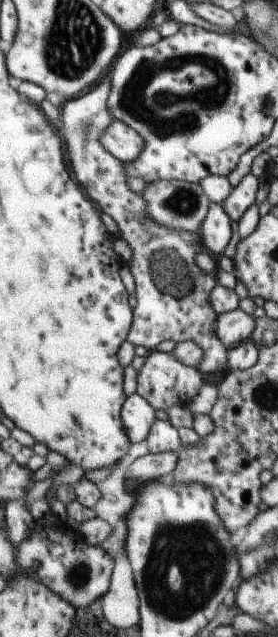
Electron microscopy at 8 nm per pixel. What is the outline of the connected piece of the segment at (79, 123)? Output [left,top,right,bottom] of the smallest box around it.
[55,72,227,375]

